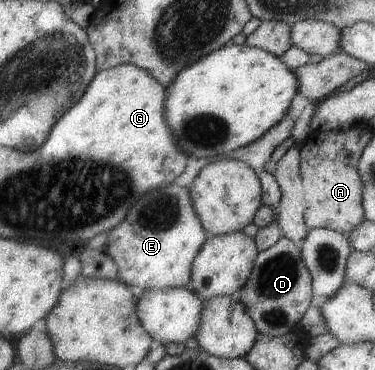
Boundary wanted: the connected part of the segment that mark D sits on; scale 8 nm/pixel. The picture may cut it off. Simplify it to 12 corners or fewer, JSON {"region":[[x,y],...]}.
{"region":[[300,244],[260,251],[239,300],[262,335],[297,328],[313,302]]}

